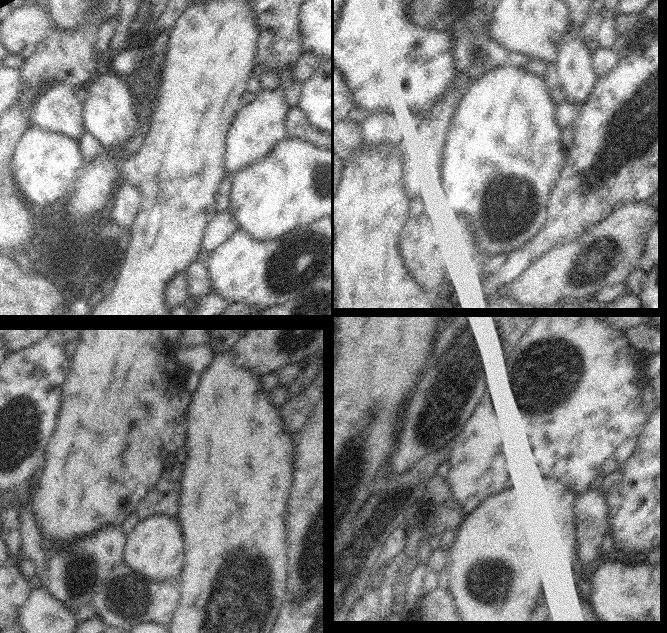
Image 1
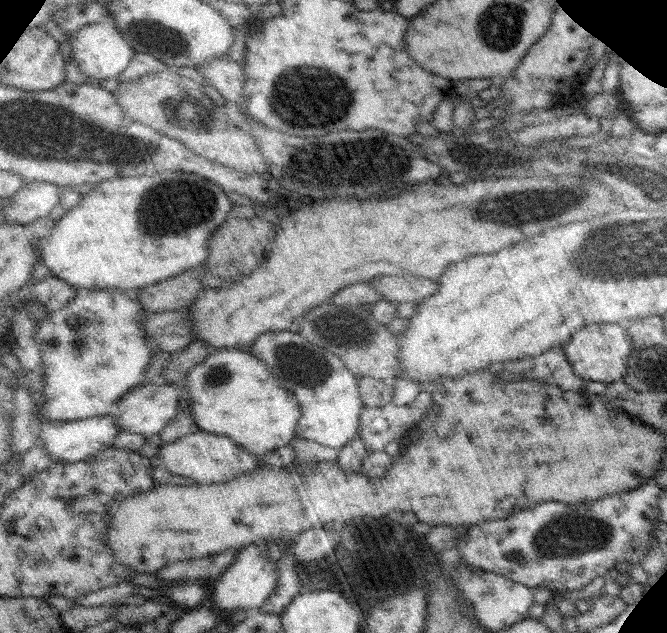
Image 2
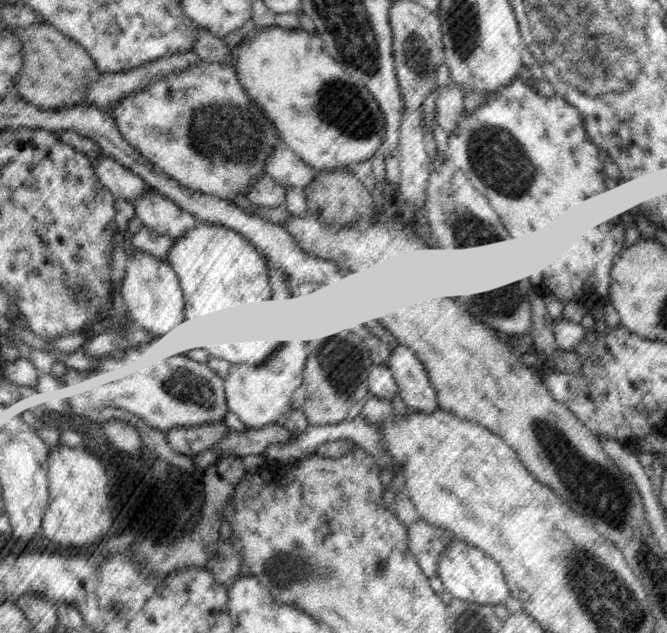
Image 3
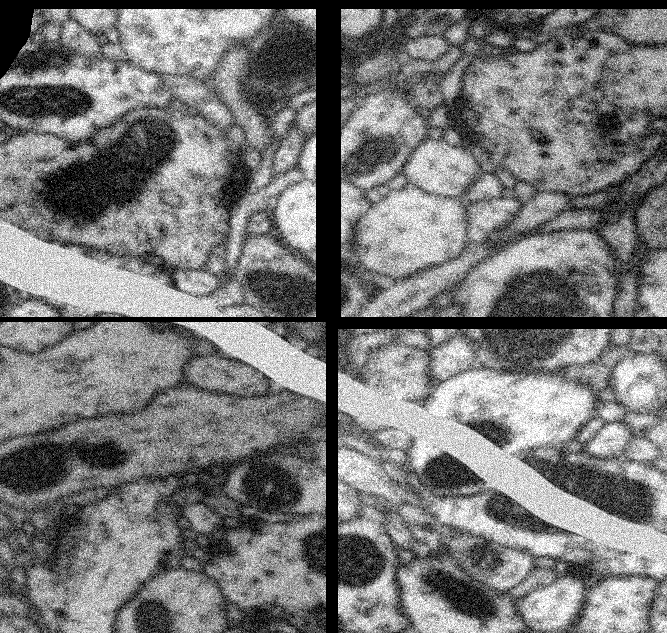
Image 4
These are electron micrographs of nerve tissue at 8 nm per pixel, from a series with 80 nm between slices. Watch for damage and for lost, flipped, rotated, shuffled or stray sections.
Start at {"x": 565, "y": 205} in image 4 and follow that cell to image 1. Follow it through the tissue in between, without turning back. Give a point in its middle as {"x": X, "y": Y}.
{"x": 322, "y": 19}

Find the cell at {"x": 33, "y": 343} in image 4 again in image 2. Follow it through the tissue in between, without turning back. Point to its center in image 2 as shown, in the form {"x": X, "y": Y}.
{"x": 597, "y": 352}

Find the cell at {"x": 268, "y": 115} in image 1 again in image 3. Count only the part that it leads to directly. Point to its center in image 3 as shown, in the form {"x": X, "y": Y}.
{"x": 155, "y": 298}

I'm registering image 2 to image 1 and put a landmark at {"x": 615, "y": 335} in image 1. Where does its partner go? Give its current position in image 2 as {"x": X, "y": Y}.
{"x": 242, "y": 59}

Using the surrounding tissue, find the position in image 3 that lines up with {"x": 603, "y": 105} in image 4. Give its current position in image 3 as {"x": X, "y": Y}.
{"x": 6, "y": 195}

